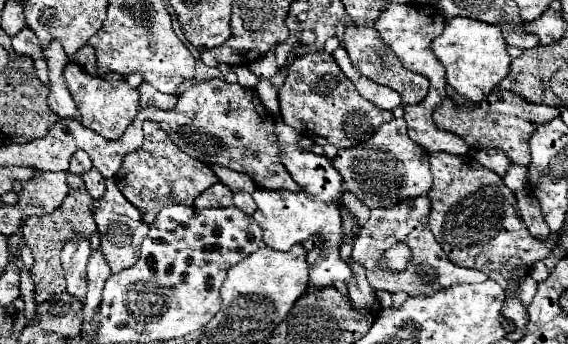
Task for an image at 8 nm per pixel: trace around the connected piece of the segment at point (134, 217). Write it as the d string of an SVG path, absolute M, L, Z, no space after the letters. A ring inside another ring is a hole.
M106 179L106 193L98 199L92 201L92 215L96 221L96 227L100 231L100 249L106 253L106 261L112 269L112 273L118 273L126 267L132 267L138 257L140 257L140 245L148 233L148 225L142 221L142 211L136 209L116 187L112 179Z

